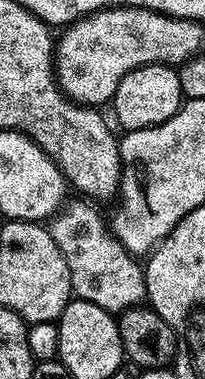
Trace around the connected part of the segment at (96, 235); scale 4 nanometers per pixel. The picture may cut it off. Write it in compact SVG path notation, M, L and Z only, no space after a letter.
M69 200L47 226L48 234L58 243L58 251L62 251L62 259L66 259L66 267L70 267L73 294L113 315L137 308L146 297L141 262L136 262L139 260L116 238L98 210L91 209L87 200L76 200L80 201Z

